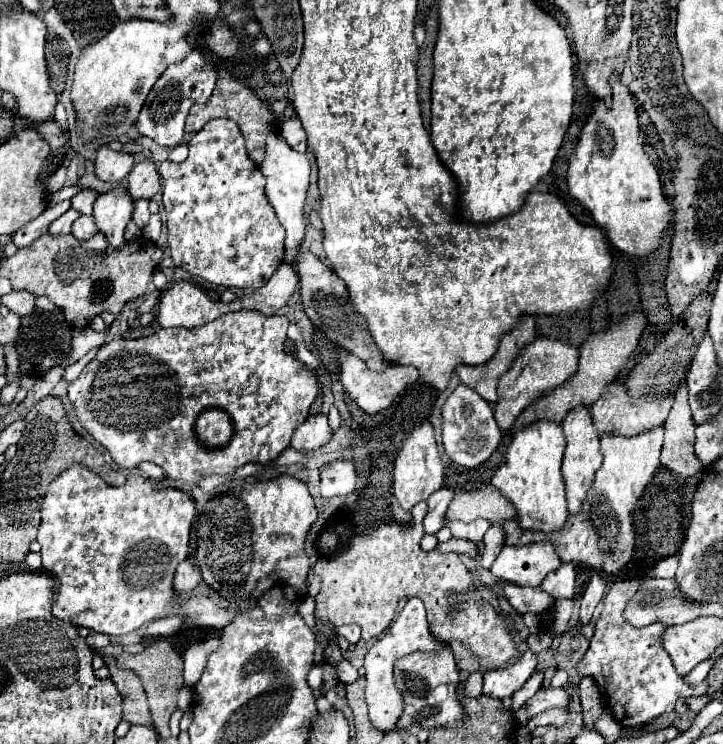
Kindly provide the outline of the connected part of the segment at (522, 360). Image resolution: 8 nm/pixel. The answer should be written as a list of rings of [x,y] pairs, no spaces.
[[[537,338],[533,344],[529,344],[521,352],[519,360],[515,360],[509,372],[499,380],[499,402],[495,404],[495,418],[499,428],[507,432],[513,426],[515,418],[531,402],[539,400],[547,392],[553,392],[555,388],[565,384],[571,376],[575,376],[577,364],[579,364],[579,350],[573,346],[561,344],[557,340],[549,340],[549,338]]]

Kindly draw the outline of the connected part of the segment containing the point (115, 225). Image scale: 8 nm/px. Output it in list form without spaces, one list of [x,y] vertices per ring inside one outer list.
[[[113,188],[99,194],[93,206],[93,218],[99,232],[105,232],[109,244],[121,246],[125,242],[123,232],[133,214],[133,200],[125,188]]]

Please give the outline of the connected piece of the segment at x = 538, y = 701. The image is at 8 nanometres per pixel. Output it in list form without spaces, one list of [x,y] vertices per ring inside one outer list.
[[[541,688],[533,698],[529,698],[525,702],[525,706],[527,706],[527,720],[531,720],[537,714],[541,714],[545,710],[551,710],[551,708],[569,708],[569,704],[571,704],[571,698],[567,696],[565,688],[548,690]]]

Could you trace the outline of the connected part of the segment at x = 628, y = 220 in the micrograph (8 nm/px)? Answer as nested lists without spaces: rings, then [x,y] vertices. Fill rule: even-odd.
[[[617,76],[611,78],[611,86],[613,108],[607,108],[599,100],[595,102],[595,110],[569,160],[567,186],[569,194],[577,198],[607,232],[613,246],[629,256],[645,258],[661,246],[671,224],[671,206],[663,194],[659,172],[643,150],[631,92]]]

